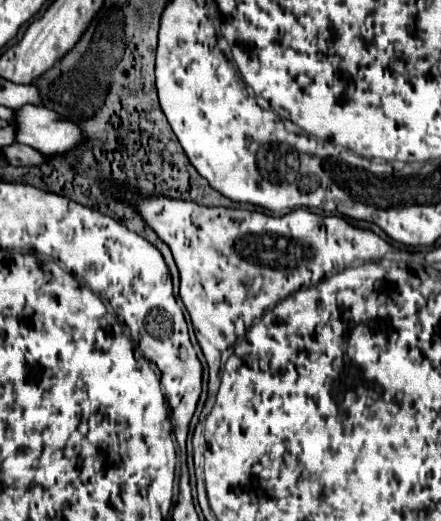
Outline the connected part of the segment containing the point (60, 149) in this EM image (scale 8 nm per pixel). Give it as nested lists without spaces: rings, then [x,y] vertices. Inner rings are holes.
[[[36,105],[16,109],[18,135],[16,141],[36,147],[44,155],[64,155],[78,143],[84,143],[82,129],[56,111]]]

